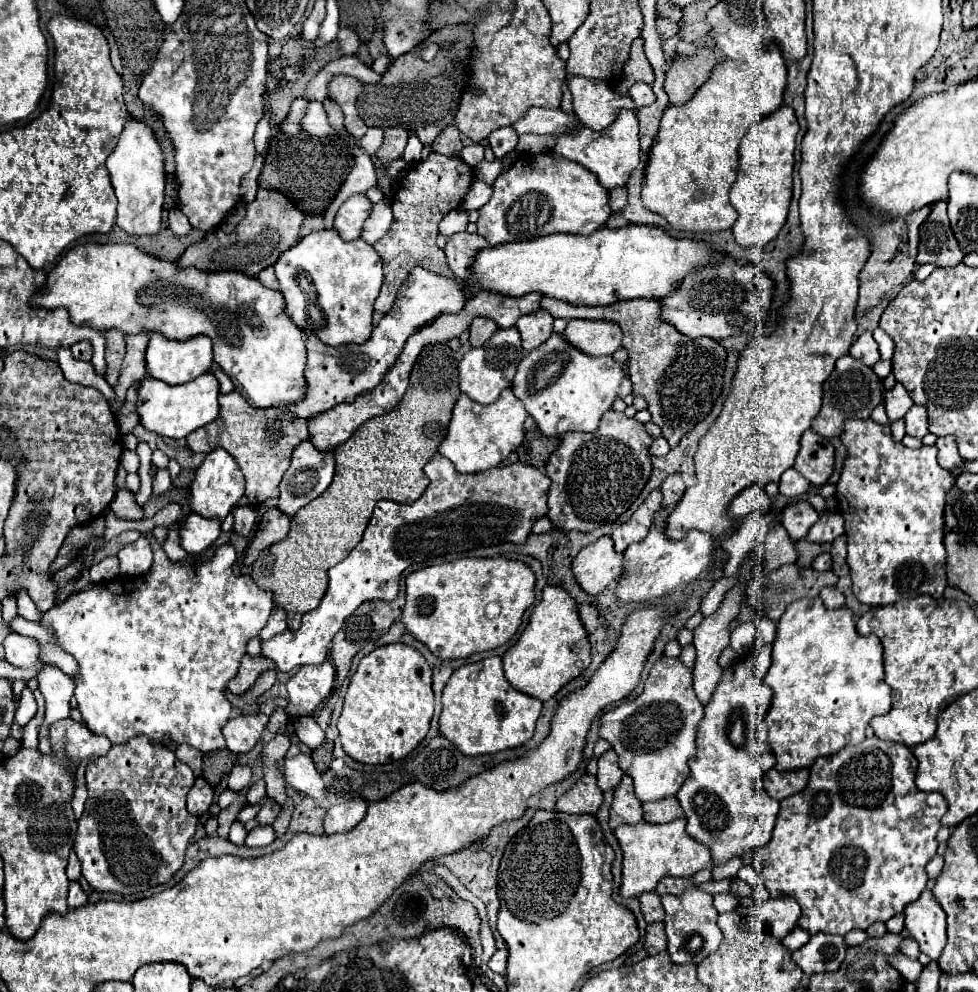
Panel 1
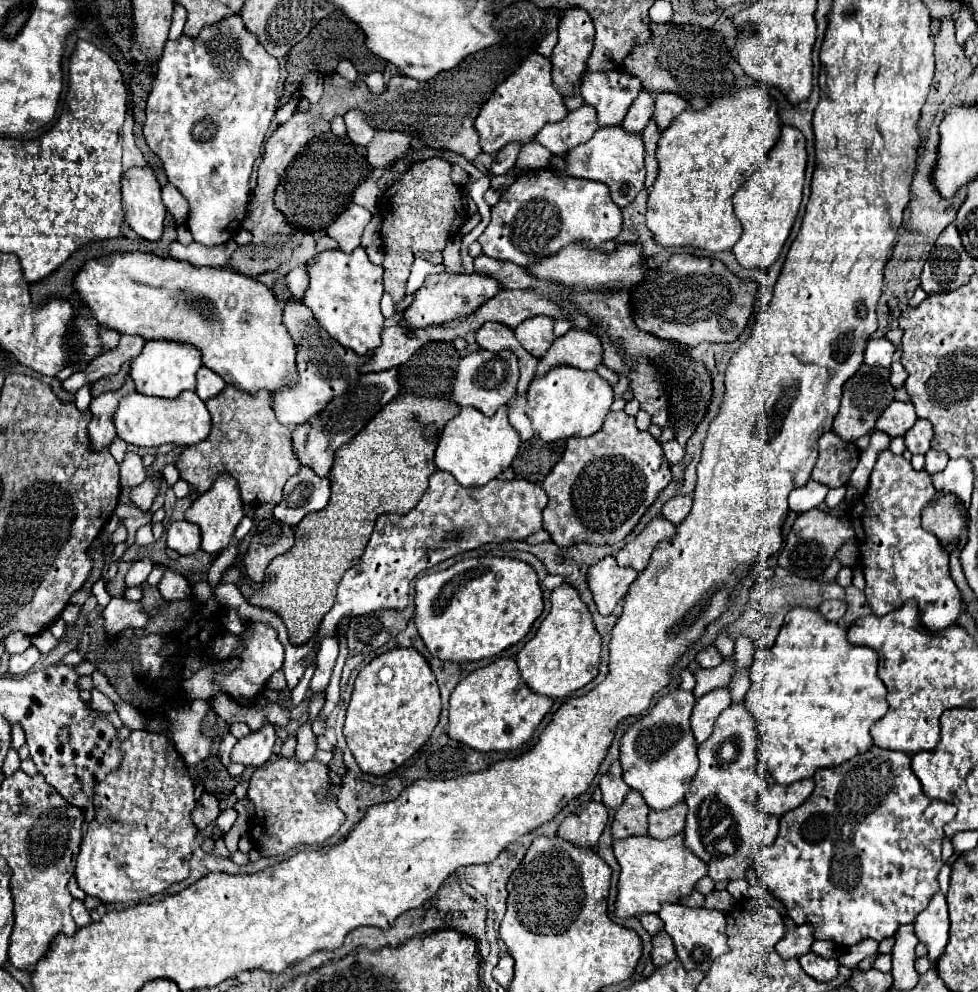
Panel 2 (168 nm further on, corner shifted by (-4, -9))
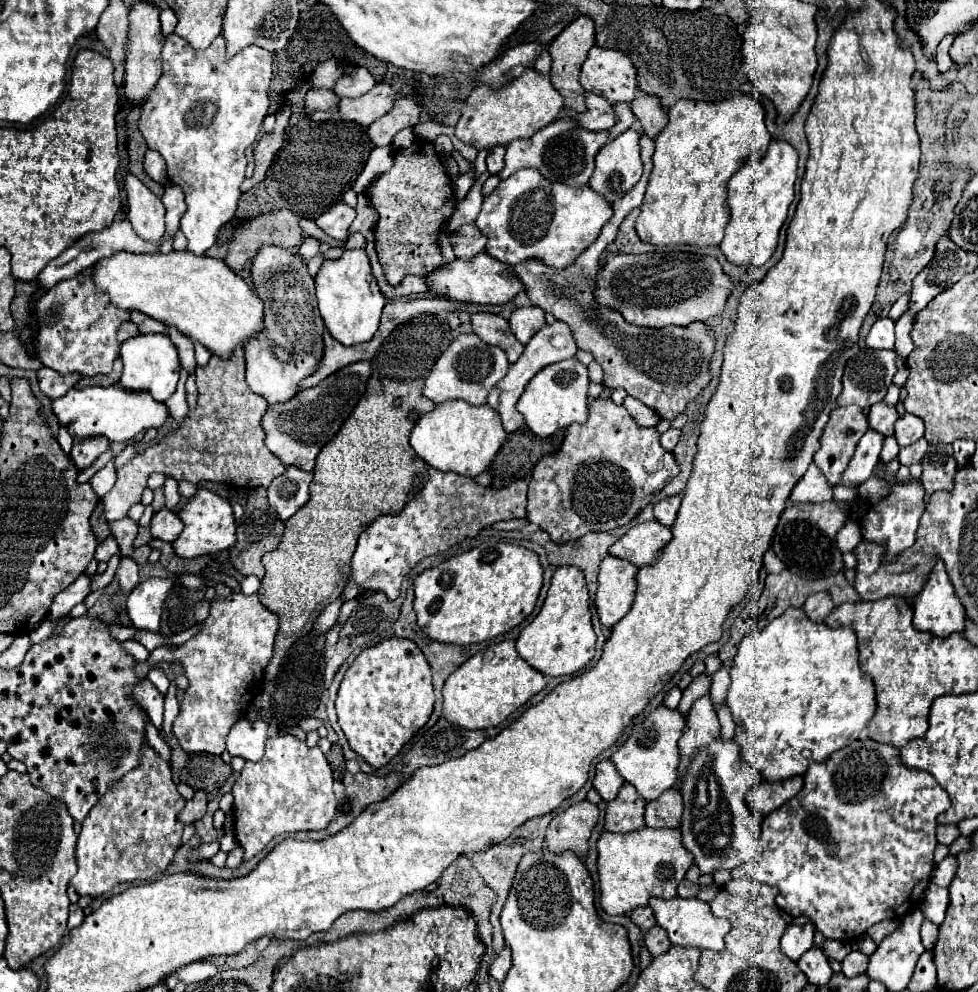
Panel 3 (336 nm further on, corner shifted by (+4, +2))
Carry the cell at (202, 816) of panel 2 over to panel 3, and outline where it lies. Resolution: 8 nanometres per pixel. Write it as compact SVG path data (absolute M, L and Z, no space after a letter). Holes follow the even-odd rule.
M196 791L194 797L192 797L190 801L186 801L186 807L180 811L178 821L180 821L182 825L190 825L190 823L202 819L204 813L206 813L206 803L208 803L206 793L204 793L204 791Z

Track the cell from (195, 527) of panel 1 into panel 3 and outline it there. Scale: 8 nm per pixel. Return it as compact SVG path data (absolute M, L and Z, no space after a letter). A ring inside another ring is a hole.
M162 507L152 517L150 533L156 539L162 539L162 541L170 541L172 543L172 539L176 539L182 533L182 527L184 527L184 523L180 521L180 517L176 513L168 511L166 507Z

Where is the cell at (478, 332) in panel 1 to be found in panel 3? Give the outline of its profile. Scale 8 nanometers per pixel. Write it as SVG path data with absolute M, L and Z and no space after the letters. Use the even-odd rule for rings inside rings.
M476 313L472 315L472 327L482 341L504 349L510 363L516 363L516 359L522 355L524 345L514 337L514 333L508 327L508 321L502 315Z

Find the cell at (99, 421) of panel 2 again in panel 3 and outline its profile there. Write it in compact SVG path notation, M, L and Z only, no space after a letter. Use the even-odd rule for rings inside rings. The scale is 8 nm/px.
M92 437L84 441L74 441L74 447L70 451L70 459L76 465L76 469L88 469L106 449L108 449L108 439L104 437Z

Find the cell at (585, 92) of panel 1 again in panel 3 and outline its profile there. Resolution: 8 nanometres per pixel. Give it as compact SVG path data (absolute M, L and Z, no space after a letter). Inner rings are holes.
M594 45L582 65L580 83L586 91L604 95L610 103L632 103L640 91L636 77L628 55Z

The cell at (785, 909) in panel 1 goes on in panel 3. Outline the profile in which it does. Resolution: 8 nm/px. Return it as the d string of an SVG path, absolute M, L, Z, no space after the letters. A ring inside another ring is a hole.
M788 925L780 947L784 951L784 955L788 955L792 961L798 961L800 955L804 955L808 949L812 949L814 945L814 925Z

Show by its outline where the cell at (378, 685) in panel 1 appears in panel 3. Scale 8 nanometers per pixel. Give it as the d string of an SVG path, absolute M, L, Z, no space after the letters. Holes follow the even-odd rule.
M386 639L364 649L348 667L336 697L338 723L350 747L374 769L390 763L392 757L424 727L432 715L434 689L428 661L410 639Z

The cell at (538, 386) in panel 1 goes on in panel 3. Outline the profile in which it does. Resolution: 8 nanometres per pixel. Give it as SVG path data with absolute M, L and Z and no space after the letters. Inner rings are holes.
M566 359L554 365L544 367L536 373L526 391L518 399L518 413L522 413L530 431L538 437L550 437L558 429L564 429L572 423L584 423L588 417L588 369L578 359Z

